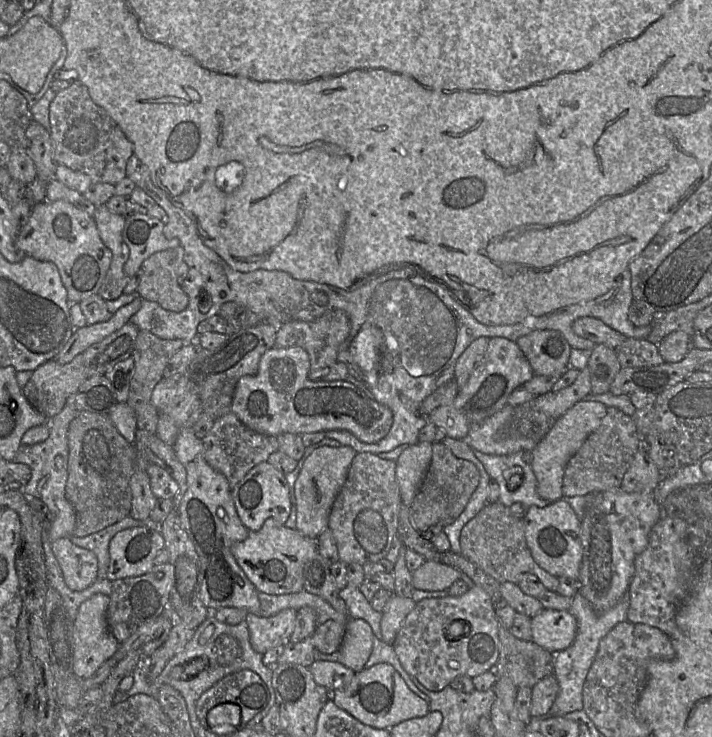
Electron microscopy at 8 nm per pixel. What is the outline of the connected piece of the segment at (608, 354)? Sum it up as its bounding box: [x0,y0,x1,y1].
[588,344,621,394]

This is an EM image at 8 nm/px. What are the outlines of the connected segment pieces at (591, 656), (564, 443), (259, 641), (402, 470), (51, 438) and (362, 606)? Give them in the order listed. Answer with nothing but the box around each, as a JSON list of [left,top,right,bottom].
[[539,592,629,717],[530,399,607,503],[245,608,297,654],[396,441,432,504],[13,406,78,515],[339,585,382,639]]

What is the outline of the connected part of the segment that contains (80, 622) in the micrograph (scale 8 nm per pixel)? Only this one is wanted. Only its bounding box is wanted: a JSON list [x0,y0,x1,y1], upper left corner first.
[73,593,120,679]

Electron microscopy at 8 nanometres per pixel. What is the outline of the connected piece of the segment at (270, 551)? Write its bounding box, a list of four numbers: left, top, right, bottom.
[232,518,317,595]

